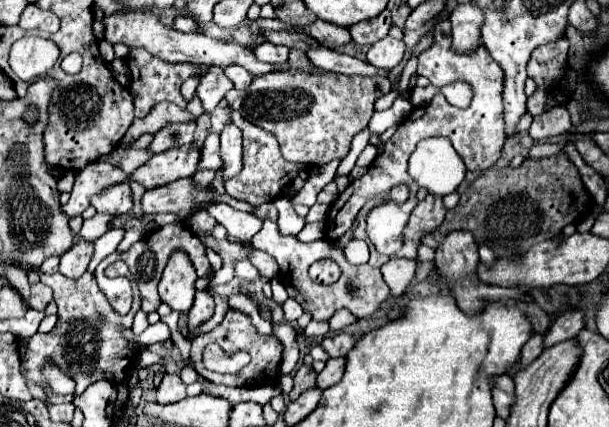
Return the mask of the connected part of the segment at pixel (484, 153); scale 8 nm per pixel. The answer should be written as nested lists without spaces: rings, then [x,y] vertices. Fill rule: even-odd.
[[[447,19],[439,23],[433,31],[433,45],[419,55],[417,75],[425,75],[435,87],[443,87],[457,79],[465,79],[473,85],[475,97],[467,109],[457,109],[449,105],[441,93],[437,93],[431,99],[431,103],[413,109],[411,115],[399,125],[397,133],[385,143],[385,149],[381,157],[377,157],[375,165],[363,177],[351,181],[349,187],[331,205],[331,213],[327,217],[327,237],[329,239],[335,241],[343,233],[347,233],[357,217],[357,211],[363,207],[367,199],[371,199],[377,193],[385,193],[399,183],[407,183],[411,187],[411,195],[415,197],[417,185],[407,173],[407,159],[421,139],[441,137],[441,135],[447,137],[451,145],[459,149],[459,157],[463,159],[469,171],[485,171],[493,167],[497,159],[501,157],[501,151],[505,145],[505,121],[503,121],[503,99],[501,99],[505,75],[503,75],[503,69],[497,65],[497,61],[493,61],[493,57],[487,53],[483,41],[469,55],[457,53],[451,45],[451,21]]]

